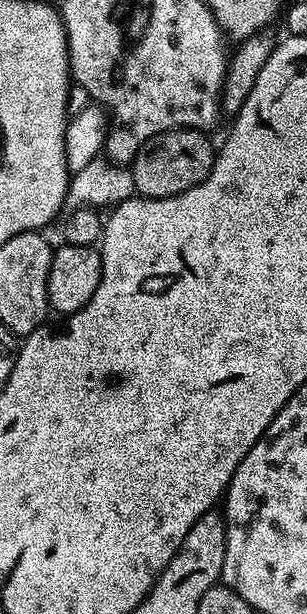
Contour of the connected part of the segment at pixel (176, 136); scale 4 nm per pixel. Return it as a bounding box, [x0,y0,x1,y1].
[130,129,217,197]

